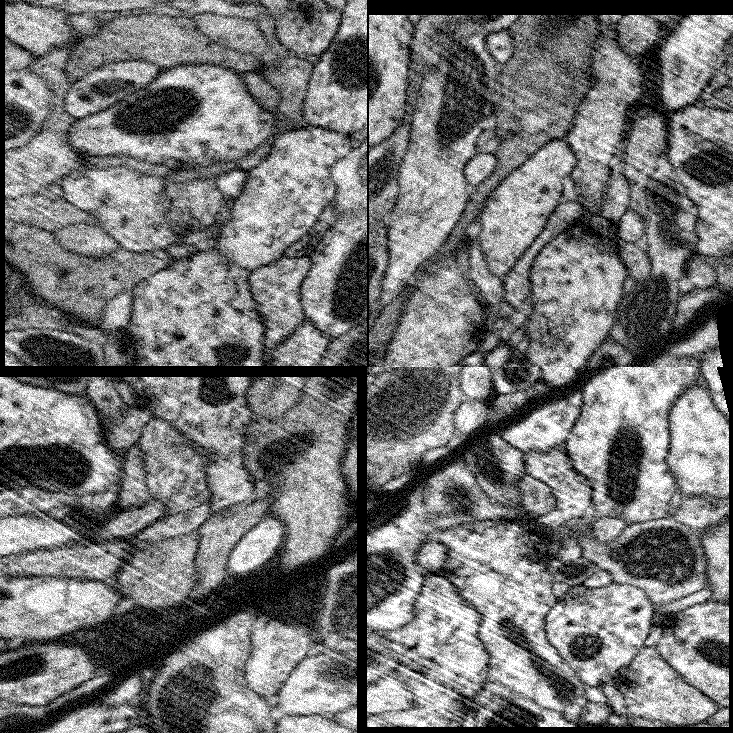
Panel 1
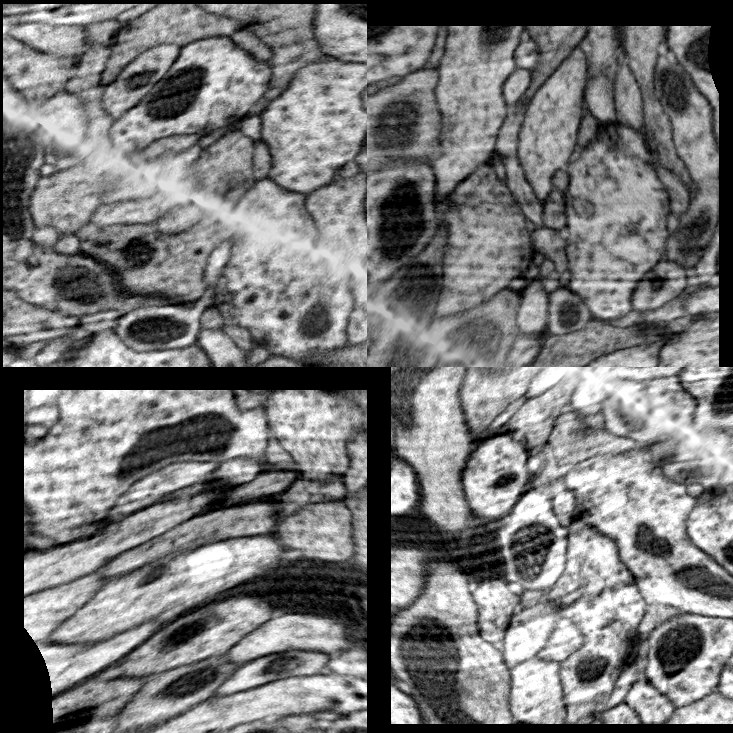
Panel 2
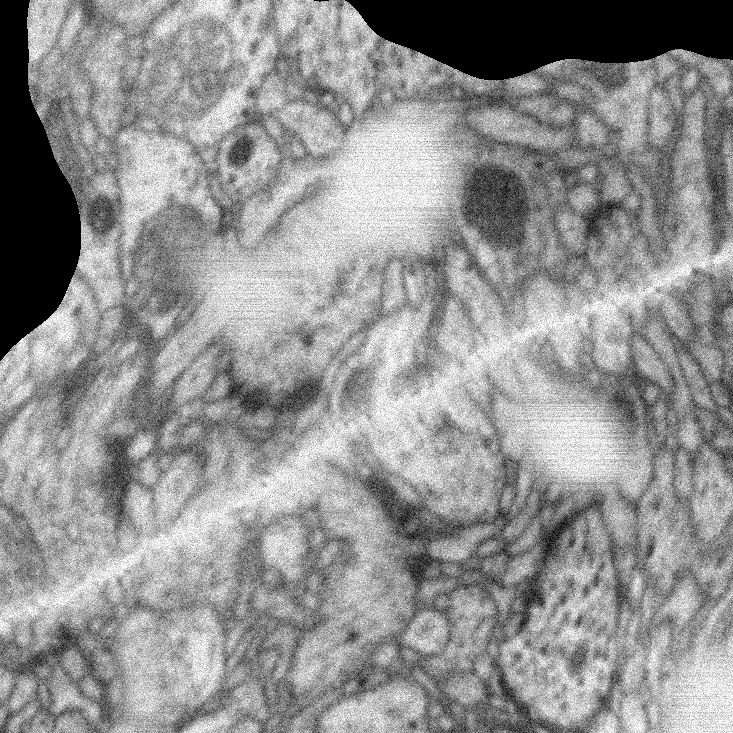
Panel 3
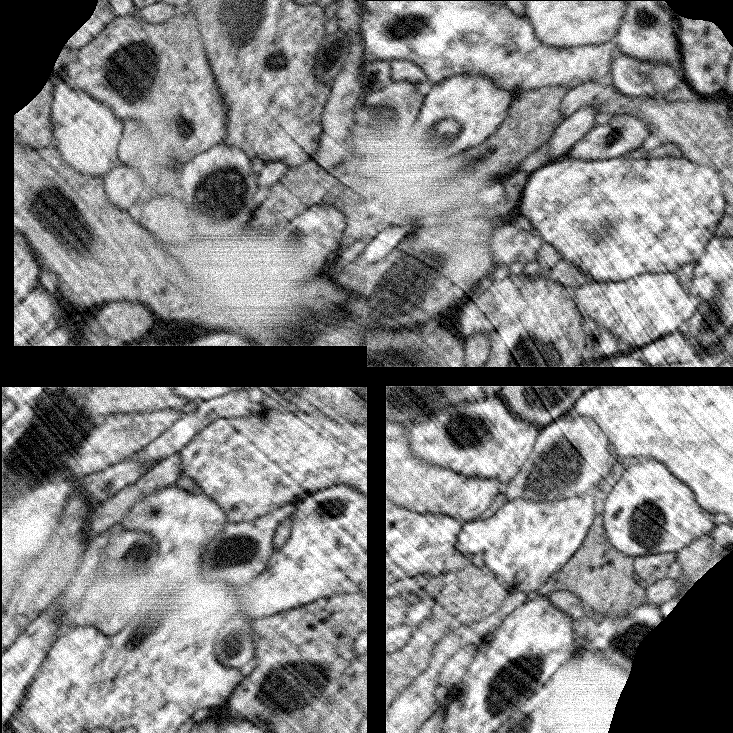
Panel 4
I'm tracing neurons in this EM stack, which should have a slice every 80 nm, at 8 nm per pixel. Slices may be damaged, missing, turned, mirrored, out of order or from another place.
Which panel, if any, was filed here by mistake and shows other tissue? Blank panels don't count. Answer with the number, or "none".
3

